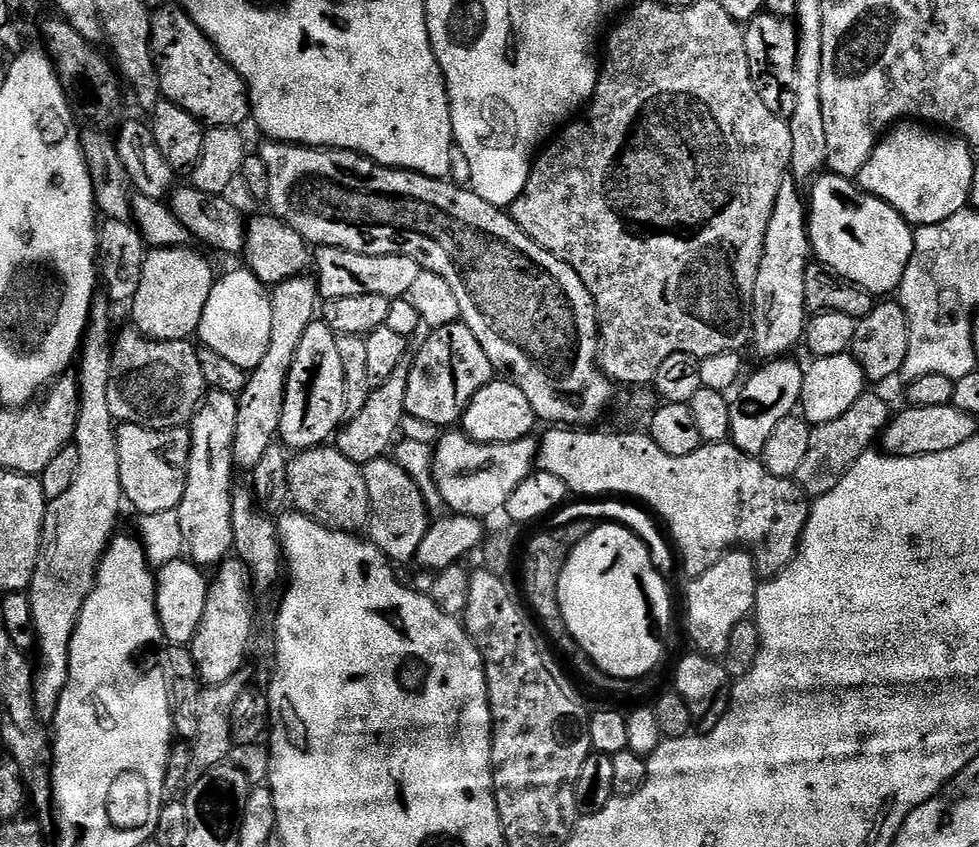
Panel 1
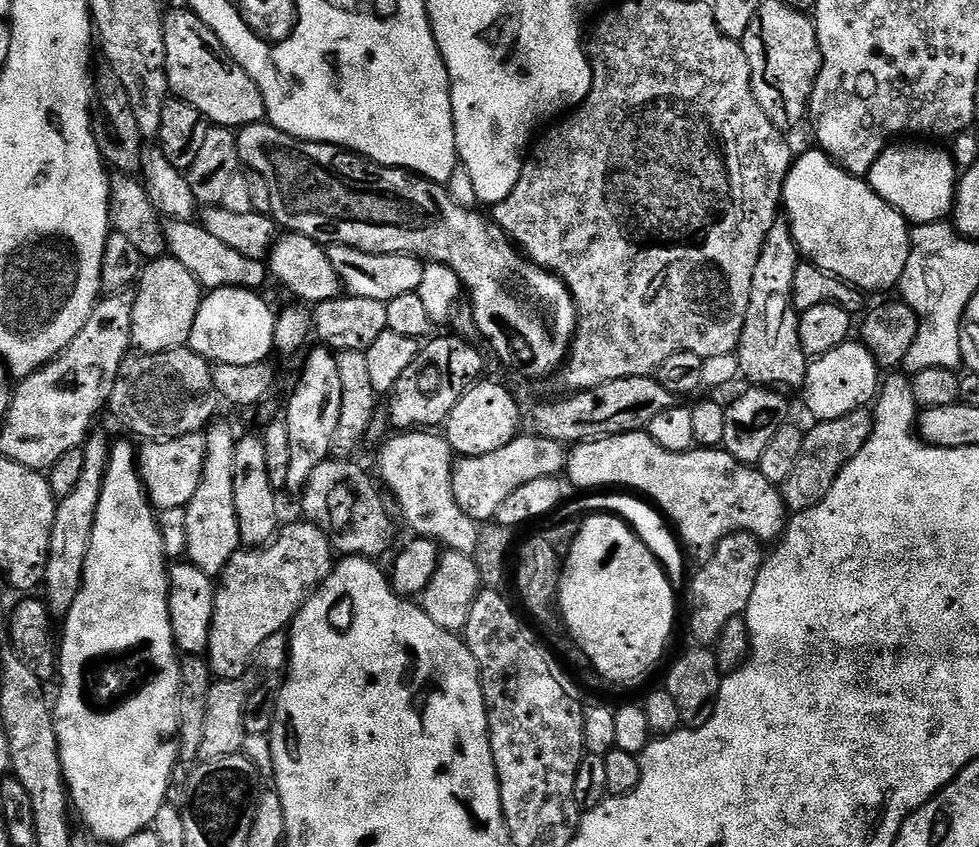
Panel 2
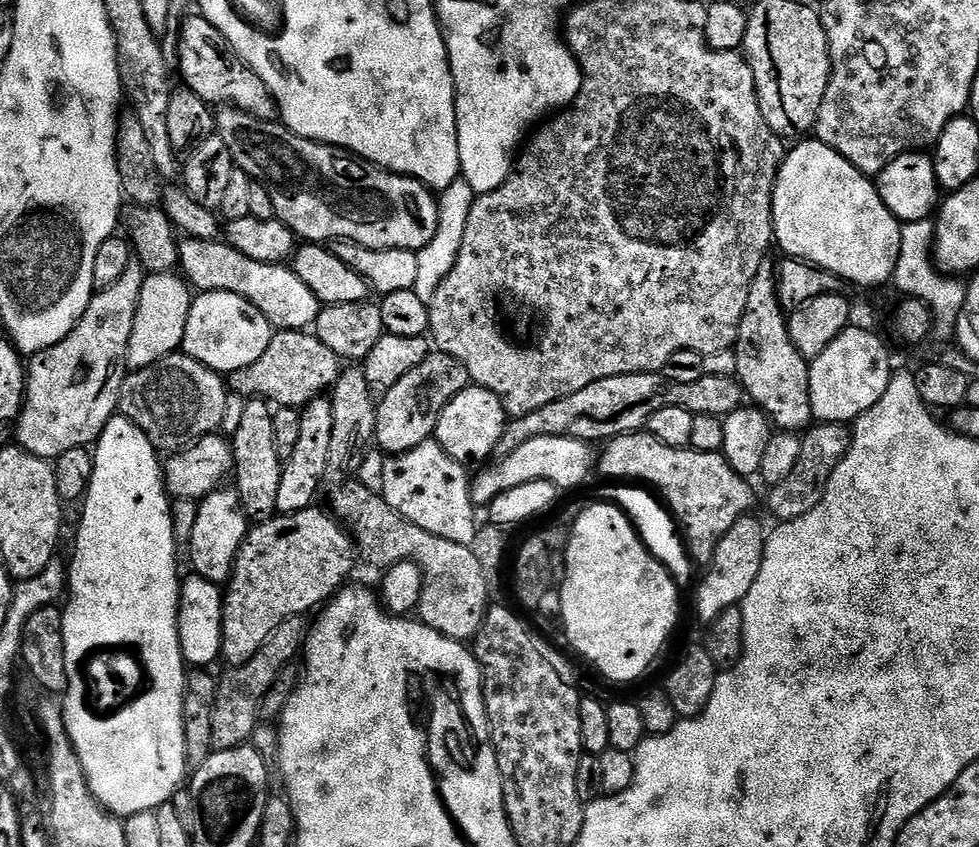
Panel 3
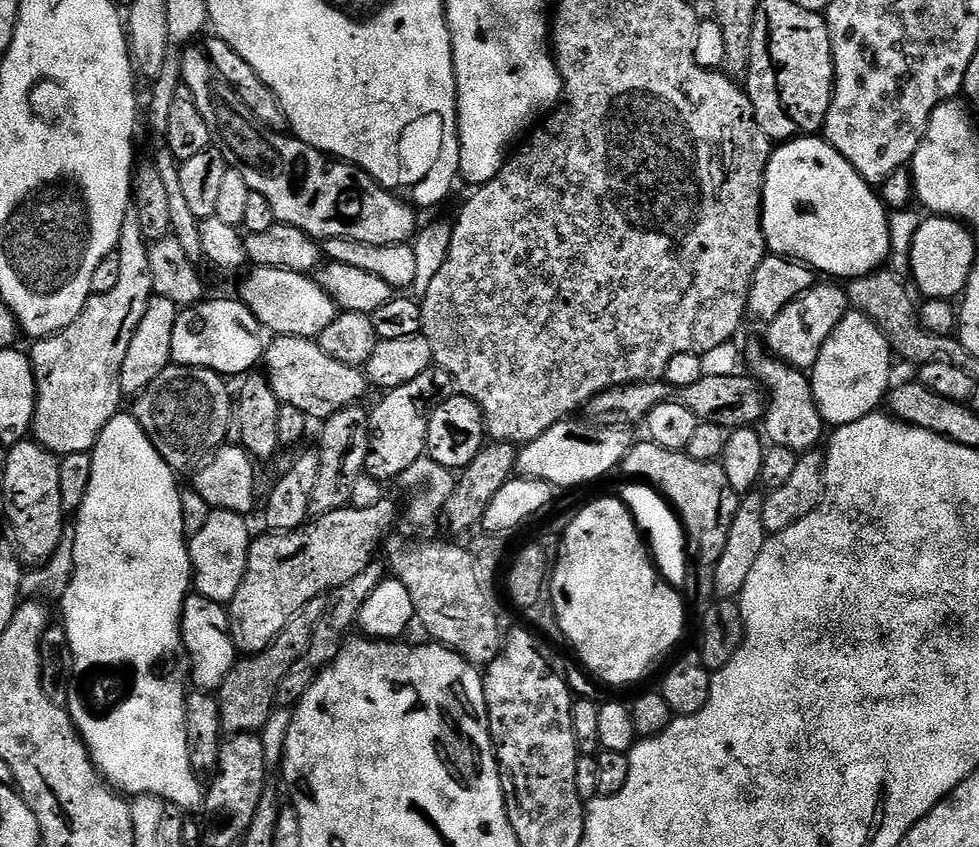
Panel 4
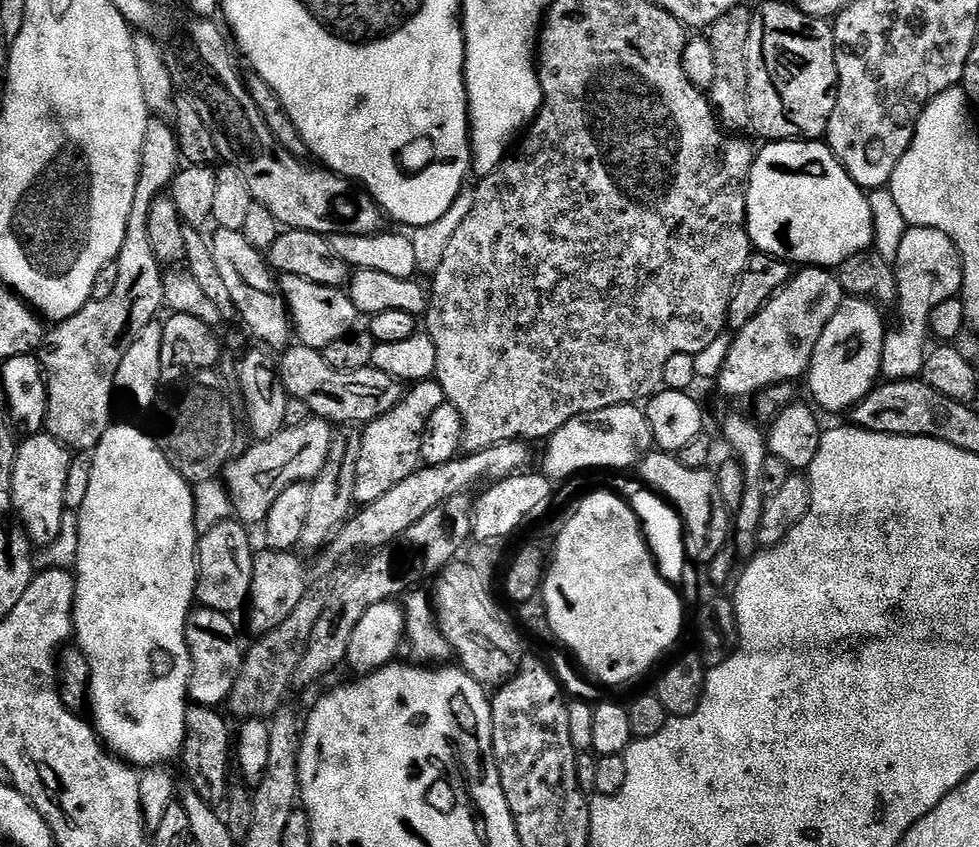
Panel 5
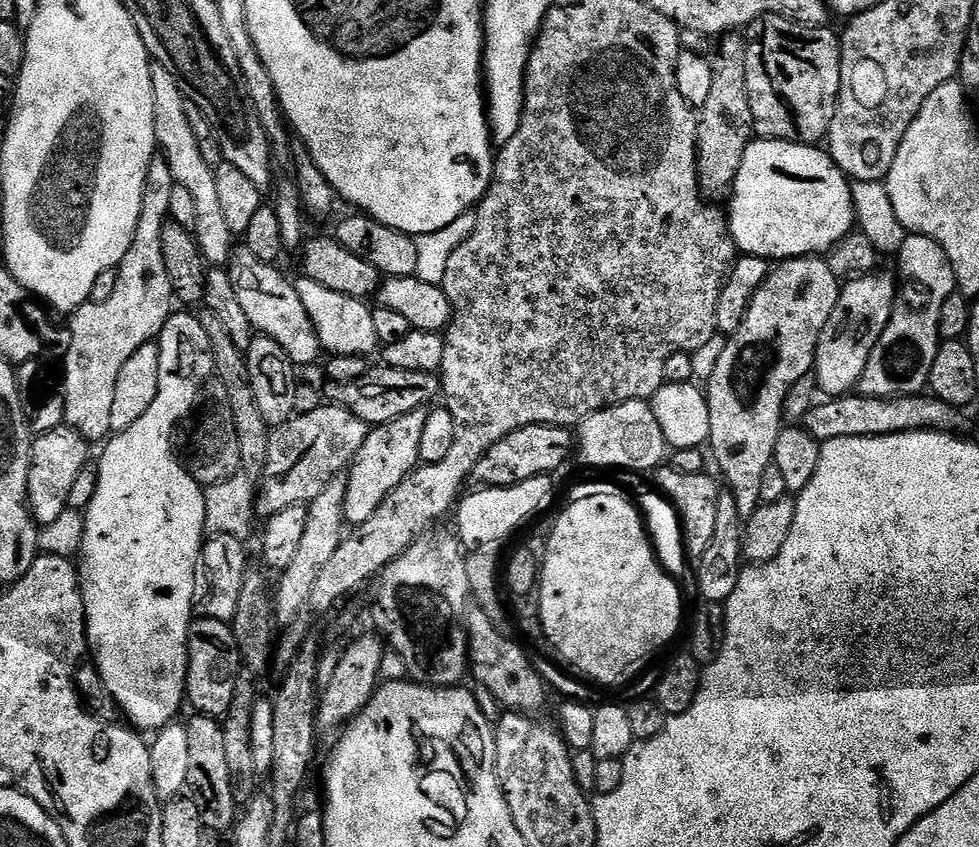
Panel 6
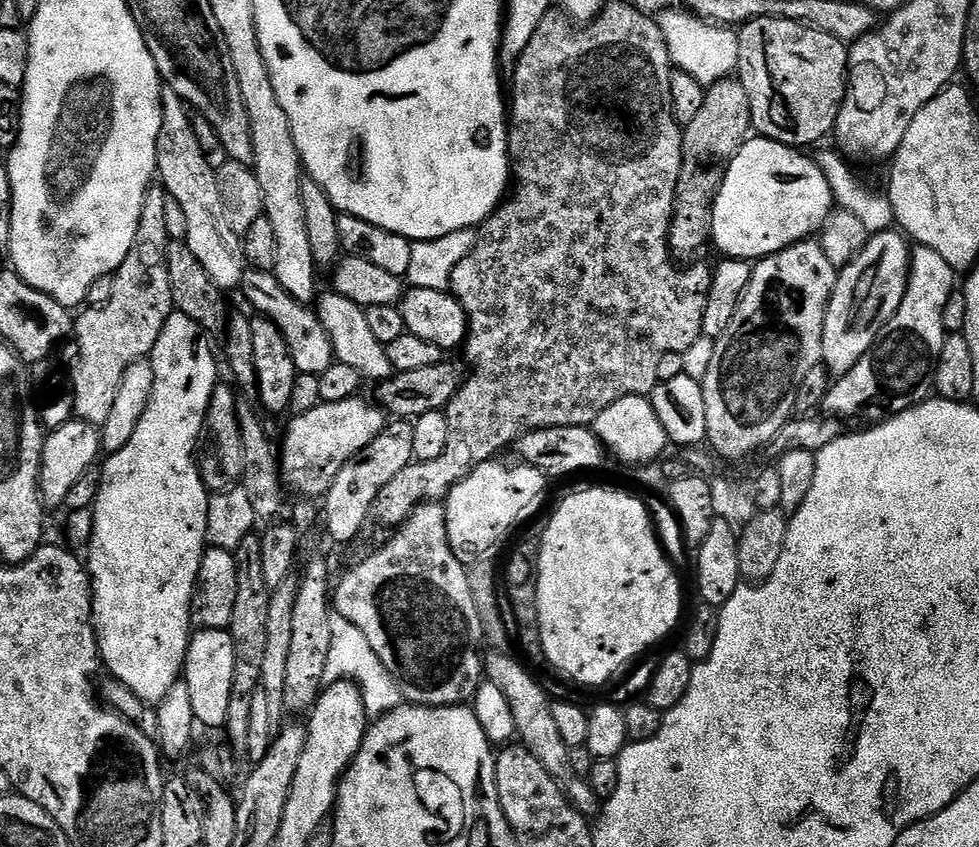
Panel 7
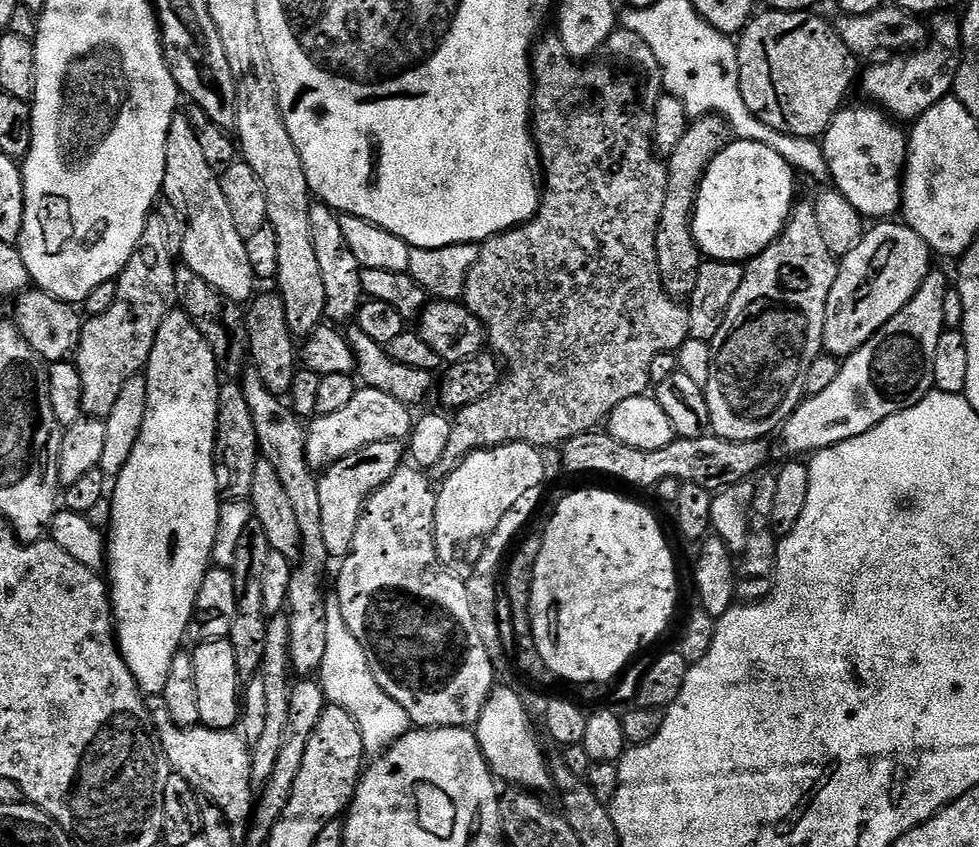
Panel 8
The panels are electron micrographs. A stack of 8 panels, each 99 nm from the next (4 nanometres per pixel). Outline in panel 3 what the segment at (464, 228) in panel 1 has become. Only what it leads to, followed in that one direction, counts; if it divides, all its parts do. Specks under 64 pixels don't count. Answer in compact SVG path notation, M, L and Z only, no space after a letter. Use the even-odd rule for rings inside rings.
M221 107L215 113L215 117L215 135L220 136L222 142L226 142L226 150L230 150L233 165L242 169L253 182L266 186L270 199L274 202L276 219L282 221L286 226L290 226L290 230L296 233L301 241L335 242L338 240L352 240L355 244L361 244L370 250L394 250L397 248L398 250L410 250L417 253L421 248L425 248L436 236L436 231L440 225L440 205L433 189L428 188L421 180L414 180L411 176L397 176L396 173L388 172L385 168L378 167L377 164L371 164L369 160L361 160L353 152L349 152L347 148L334 148L330 144L319 144L316 140L307 140L285 128L283 123L259 120L237 108Z

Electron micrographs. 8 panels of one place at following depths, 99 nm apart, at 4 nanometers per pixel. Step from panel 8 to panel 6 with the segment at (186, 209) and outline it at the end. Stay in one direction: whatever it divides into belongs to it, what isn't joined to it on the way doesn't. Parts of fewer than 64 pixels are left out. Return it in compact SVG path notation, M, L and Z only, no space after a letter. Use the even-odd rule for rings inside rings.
M156 66L151 69L153 108L154 108L154 134L159 155L170 168L170 174L176 183L190 192L194 200L196 211L196 226L194 239L205 261L212 266L227 265L233 251L234 233L230 226L226 226L226 217L222 214L222 205L218 202L218 186L213 165L208 165L204 157L205 149L196 140L194 130L190 130L190 118L183 114L184 95L178 90L175 78L165 70Z

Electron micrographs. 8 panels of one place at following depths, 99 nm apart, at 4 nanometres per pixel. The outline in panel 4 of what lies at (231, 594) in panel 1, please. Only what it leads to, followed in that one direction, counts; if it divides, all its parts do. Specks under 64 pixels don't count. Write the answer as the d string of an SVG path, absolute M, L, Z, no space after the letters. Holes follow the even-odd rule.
M380 500L373 508L355 508L349 506L327 512L309 519L300 528L292 532L269 531L268 536L257 535L248 551L246 562L246 578L242 578L242 586L238 586L238 594L234 594L232 603L227 605L230 634L237 653L252 656L256 652L266 650L274 638L314 598L333 592L338 586L350 582L366 566L377 559L376 551L381 551L386 537L393 531L392 523L396 520L396 504L392 500Z

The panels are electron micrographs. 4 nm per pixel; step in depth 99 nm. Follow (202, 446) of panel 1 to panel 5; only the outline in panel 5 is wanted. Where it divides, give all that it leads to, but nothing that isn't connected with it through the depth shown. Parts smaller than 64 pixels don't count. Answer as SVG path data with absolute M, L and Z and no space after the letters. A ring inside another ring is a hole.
M233 518L214 526L198 540L198 575L196 577L196 600L203 607L229 614L243 609L252 593L252 575L256 556L252 552L249 529Z

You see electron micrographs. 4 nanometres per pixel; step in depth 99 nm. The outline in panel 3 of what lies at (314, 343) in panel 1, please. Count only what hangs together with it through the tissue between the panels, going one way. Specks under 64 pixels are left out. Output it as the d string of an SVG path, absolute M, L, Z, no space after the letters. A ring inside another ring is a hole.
M328 398L312 400L300 412L301 425L299 427L298 444L294 448L294 454L288 460L283 461L284 473L282 482L278 482L277 513L289 516L295 512L301 512L313 507L317 503L316 495L324 484L326 474L326 462L330 458L330 437L334 435L334 414L332 413L332 401Z

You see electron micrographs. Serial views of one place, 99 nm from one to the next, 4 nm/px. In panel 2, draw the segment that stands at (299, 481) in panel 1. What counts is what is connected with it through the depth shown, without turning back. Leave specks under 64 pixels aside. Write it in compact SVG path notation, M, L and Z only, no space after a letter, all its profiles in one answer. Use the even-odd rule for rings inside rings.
M324 460L314 474L310 474L308 485L304 488L304 512L311 523L316 524L331 538L332 547L344 556L366 556L380 558L380 555L392 544L392 516L380 497L377 481L367 476L352 460Z

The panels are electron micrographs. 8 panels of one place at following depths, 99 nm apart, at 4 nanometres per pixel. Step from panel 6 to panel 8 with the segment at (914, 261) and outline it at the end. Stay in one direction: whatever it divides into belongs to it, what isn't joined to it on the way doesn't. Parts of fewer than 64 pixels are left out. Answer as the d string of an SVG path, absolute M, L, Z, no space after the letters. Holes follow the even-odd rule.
M937 270L929 271L928 277L922 282L918 294L882 330L875 332L871 338L865 342L851 356L841 363L838 370L838 379L829 386L827 390L822 390L822 394L808 396L801 400L797 408L792 412L792 416L785 420L779 429L780 444L792 458L803 457L803 452L815 454L822 448L829 448L835 444L846 442L850 438L858 438L866 434L874 426L878 426L886 418L922 402L928 393L934 388L934 353L938 350L938 338L946 330L944 327L944 303L946 294L950 291L950 280Z

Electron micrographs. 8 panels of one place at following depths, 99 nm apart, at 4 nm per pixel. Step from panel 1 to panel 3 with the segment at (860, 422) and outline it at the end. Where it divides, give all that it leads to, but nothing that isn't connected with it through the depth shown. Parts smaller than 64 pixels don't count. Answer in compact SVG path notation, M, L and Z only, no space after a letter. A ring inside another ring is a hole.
M817 423L809 427L807 431L800 436L802 442L802 451L798 462L783 482L771 485L768 491L768 508L777 517L777 521L783 522L802 518L802 514L810 514L818 502L822 502L822 494L826 494L828 480L834 474L838 462L850 450L852 445L852 433L848 424L825 424Z

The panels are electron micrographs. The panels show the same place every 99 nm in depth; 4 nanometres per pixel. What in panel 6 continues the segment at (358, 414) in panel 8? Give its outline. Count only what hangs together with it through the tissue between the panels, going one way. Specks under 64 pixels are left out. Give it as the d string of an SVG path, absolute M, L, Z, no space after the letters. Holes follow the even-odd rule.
M319 406L310 414L293 415L291 420L271 429L268 437L268 465L264 467L262 483L256 496L257 517L267 518L278 514L278 510L286 510L286 506L295 504L309 505L335 476L341 475L351 465L353 458L362 450L362 442L366 442L370 425L362 422L354 414L350 414L339 406Z

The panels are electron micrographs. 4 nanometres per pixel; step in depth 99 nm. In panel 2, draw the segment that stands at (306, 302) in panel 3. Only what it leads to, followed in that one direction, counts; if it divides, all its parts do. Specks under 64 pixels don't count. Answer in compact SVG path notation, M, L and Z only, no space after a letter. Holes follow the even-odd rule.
M164 220L164 237L168 243L167 255L173 256L190 274L196 276L201 289L211 290L213 288L251 288L253 290L263 289L264 283L269 283L270 273L265 261L246 258L246 254L238 254L210 234L203 223L196 220Z

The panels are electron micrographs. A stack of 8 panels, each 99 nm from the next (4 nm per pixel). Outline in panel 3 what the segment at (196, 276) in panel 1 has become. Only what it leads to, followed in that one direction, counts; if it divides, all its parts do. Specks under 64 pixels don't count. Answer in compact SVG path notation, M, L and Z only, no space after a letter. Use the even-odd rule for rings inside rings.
M153 272L145 275L138 310L134 314L134 330L126 350L128 368L145 368L162 358L181 351L186 334L186 318L190 318L193 289L187 279L176 272Z

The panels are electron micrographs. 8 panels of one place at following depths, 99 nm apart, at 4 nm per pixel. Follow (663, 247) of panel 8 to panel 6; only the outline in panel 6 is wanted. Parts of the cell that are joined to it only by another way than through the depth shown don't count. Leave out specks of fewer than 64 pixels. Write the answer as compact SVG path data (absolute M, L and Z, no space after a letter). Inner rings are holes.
M728 34L717 44L720 45L716 48L716 56L711 57L714 79L710 94L698 110L696 122L696 177L705 197L720 196L723 192L725 195L731 189L736 181L738 166L742 166L744 152L754 139L754 121L746 86L748 46L745 37Z

